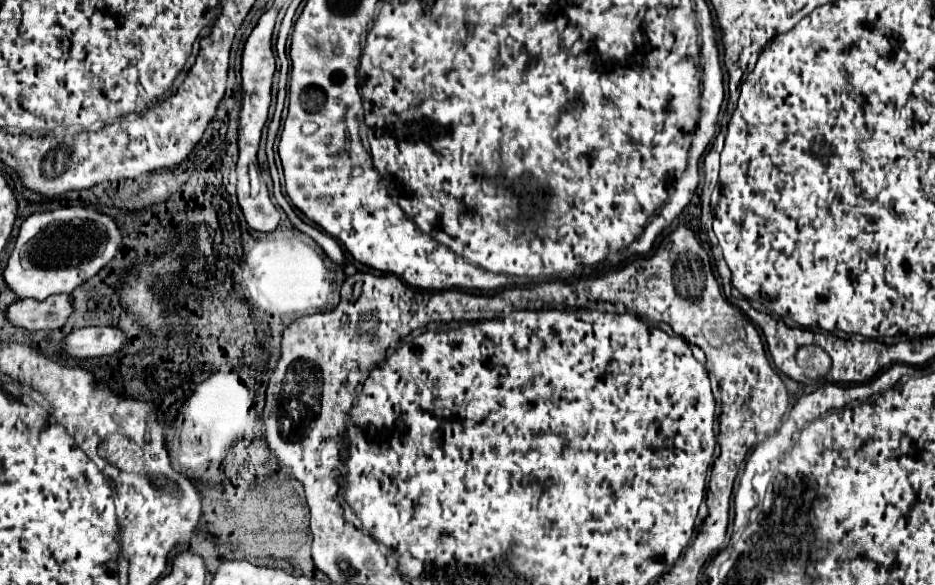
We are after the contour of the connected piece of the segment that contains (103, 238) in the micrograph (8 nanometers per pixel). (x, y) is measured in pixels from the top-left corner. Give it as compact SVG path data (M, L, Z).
M61 207L57 211L47 213L33 213L27 217L19 229L19 237L15 241L15 247L9 255L7 267L3 269L3 279L7 287L19 297L19 299L37 299L43 301L53 293L71 293L75 287L91 279L99 273L121 249L121 231L115 225L115 219L97 211L87 211L85 207Z

